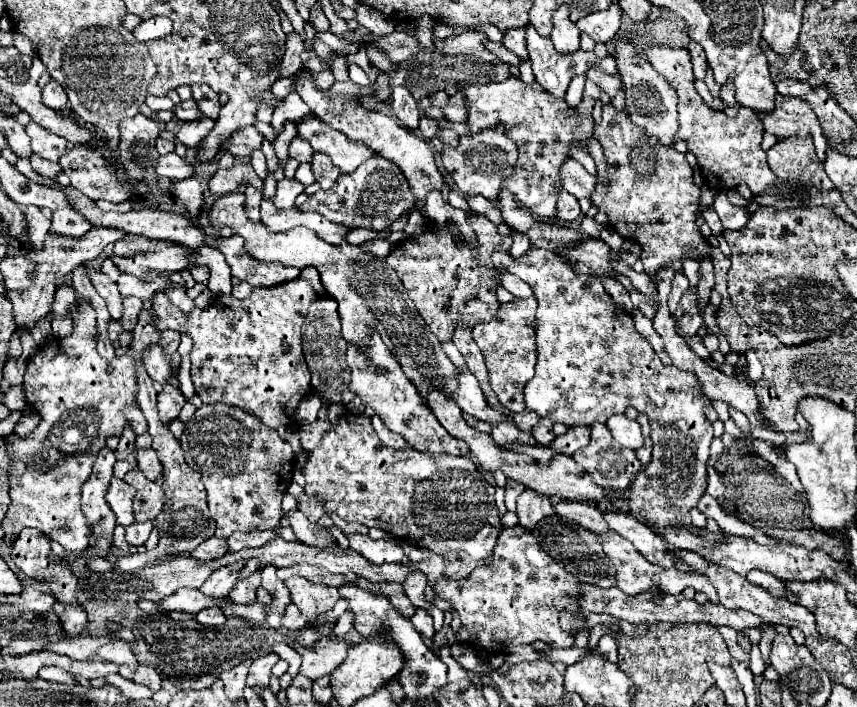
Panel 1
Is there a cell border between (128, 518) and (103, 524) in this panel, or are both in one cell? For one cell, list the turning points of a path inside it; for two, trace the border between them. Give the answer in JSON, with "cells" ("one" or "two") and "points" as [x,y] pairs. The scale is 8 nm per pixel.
{"cells":"two","points":[[113,477],[110,480],[105,497],[108,506],[110,506],[115,514],[117,524]]}

